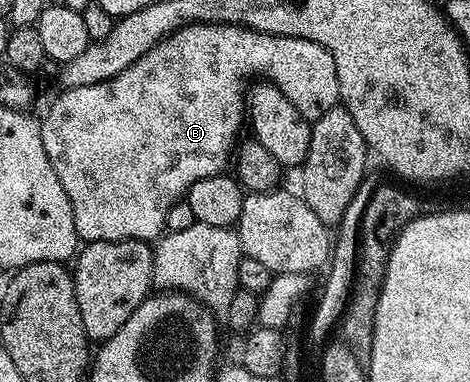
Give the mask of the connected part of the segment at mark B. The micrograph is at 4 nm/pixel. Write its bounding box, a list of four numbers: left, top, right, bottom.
[40,23,340,243]

